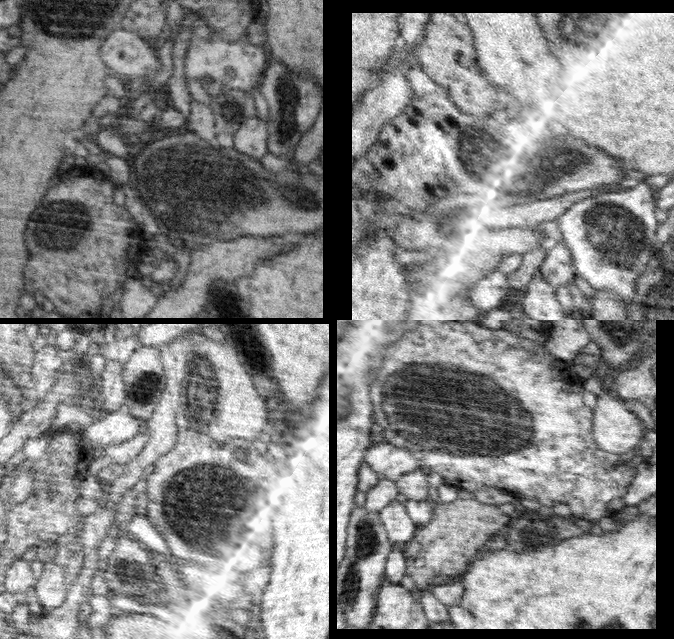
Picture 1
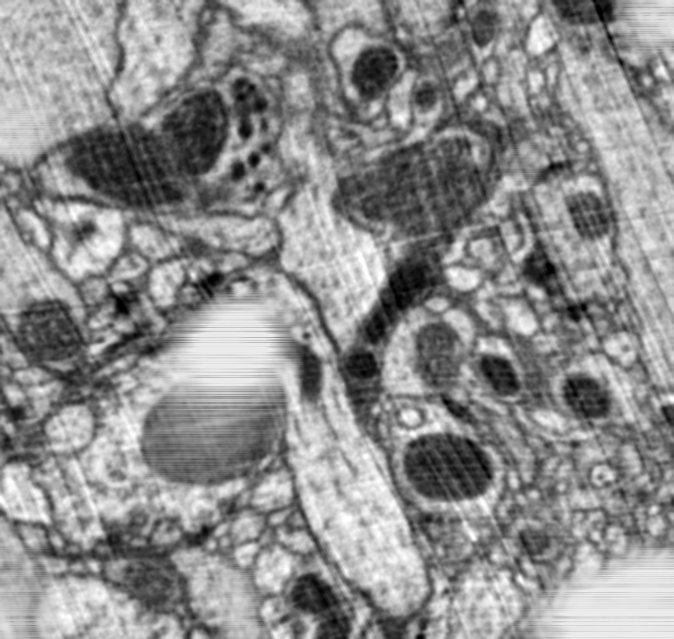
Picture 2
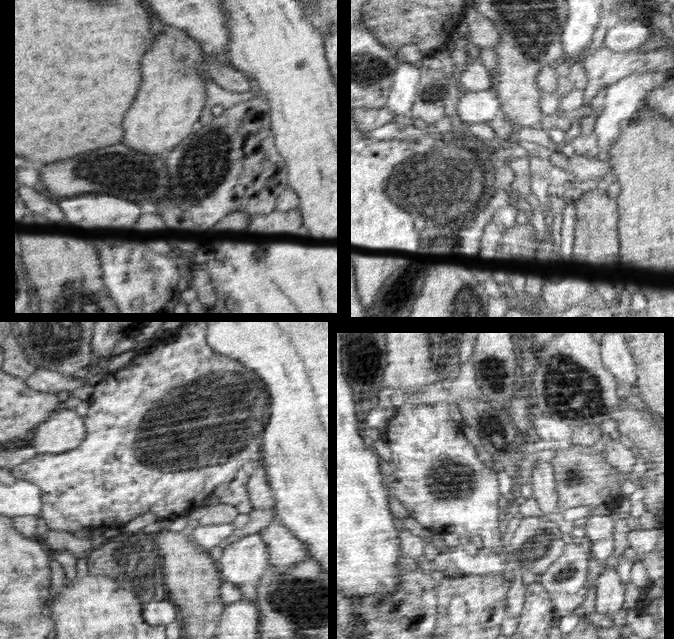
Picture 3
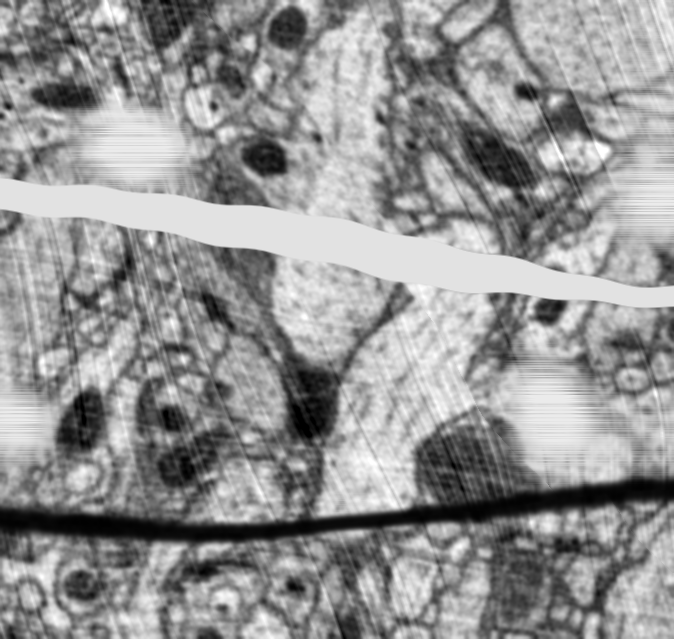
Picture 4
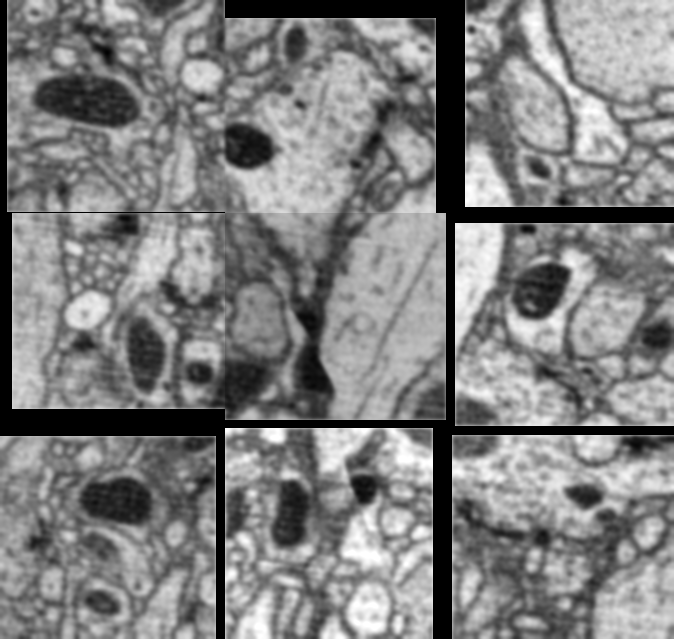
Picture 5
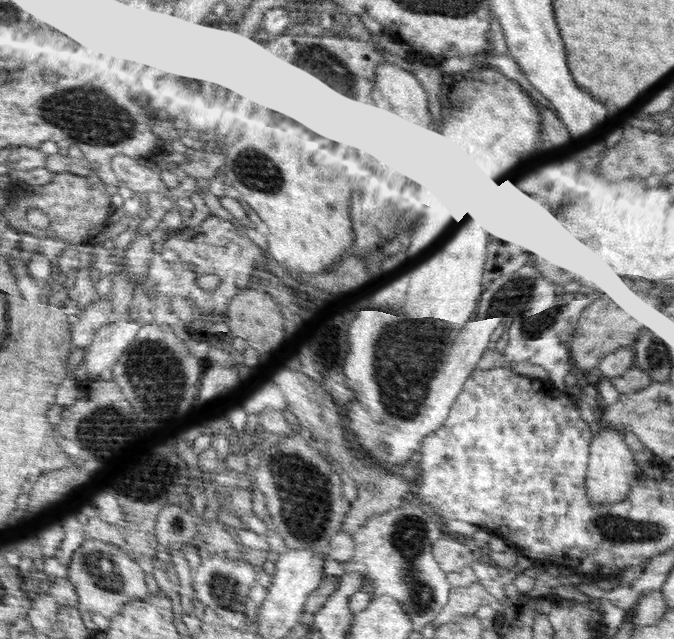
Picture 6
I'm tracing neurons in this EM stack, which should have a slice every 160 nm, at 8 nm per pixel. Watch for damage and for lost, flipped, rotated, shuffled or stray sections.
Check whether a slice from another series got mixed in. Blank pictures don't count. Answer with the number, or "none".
none

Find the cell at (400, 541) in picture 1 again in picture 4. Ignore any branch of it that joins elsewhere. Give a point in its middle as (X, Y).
(412, 583)

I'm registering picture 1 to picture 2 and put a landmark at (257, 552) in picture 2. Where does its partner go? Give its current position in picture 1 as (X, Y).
(403, 512)

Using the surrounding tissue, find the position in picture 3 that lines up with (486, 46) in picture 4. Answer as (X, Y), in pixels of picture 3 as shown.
(171, 88)

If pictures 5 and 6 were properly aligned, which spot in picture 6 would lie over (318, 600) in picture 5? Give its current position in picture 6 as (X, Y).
(341, 602)

